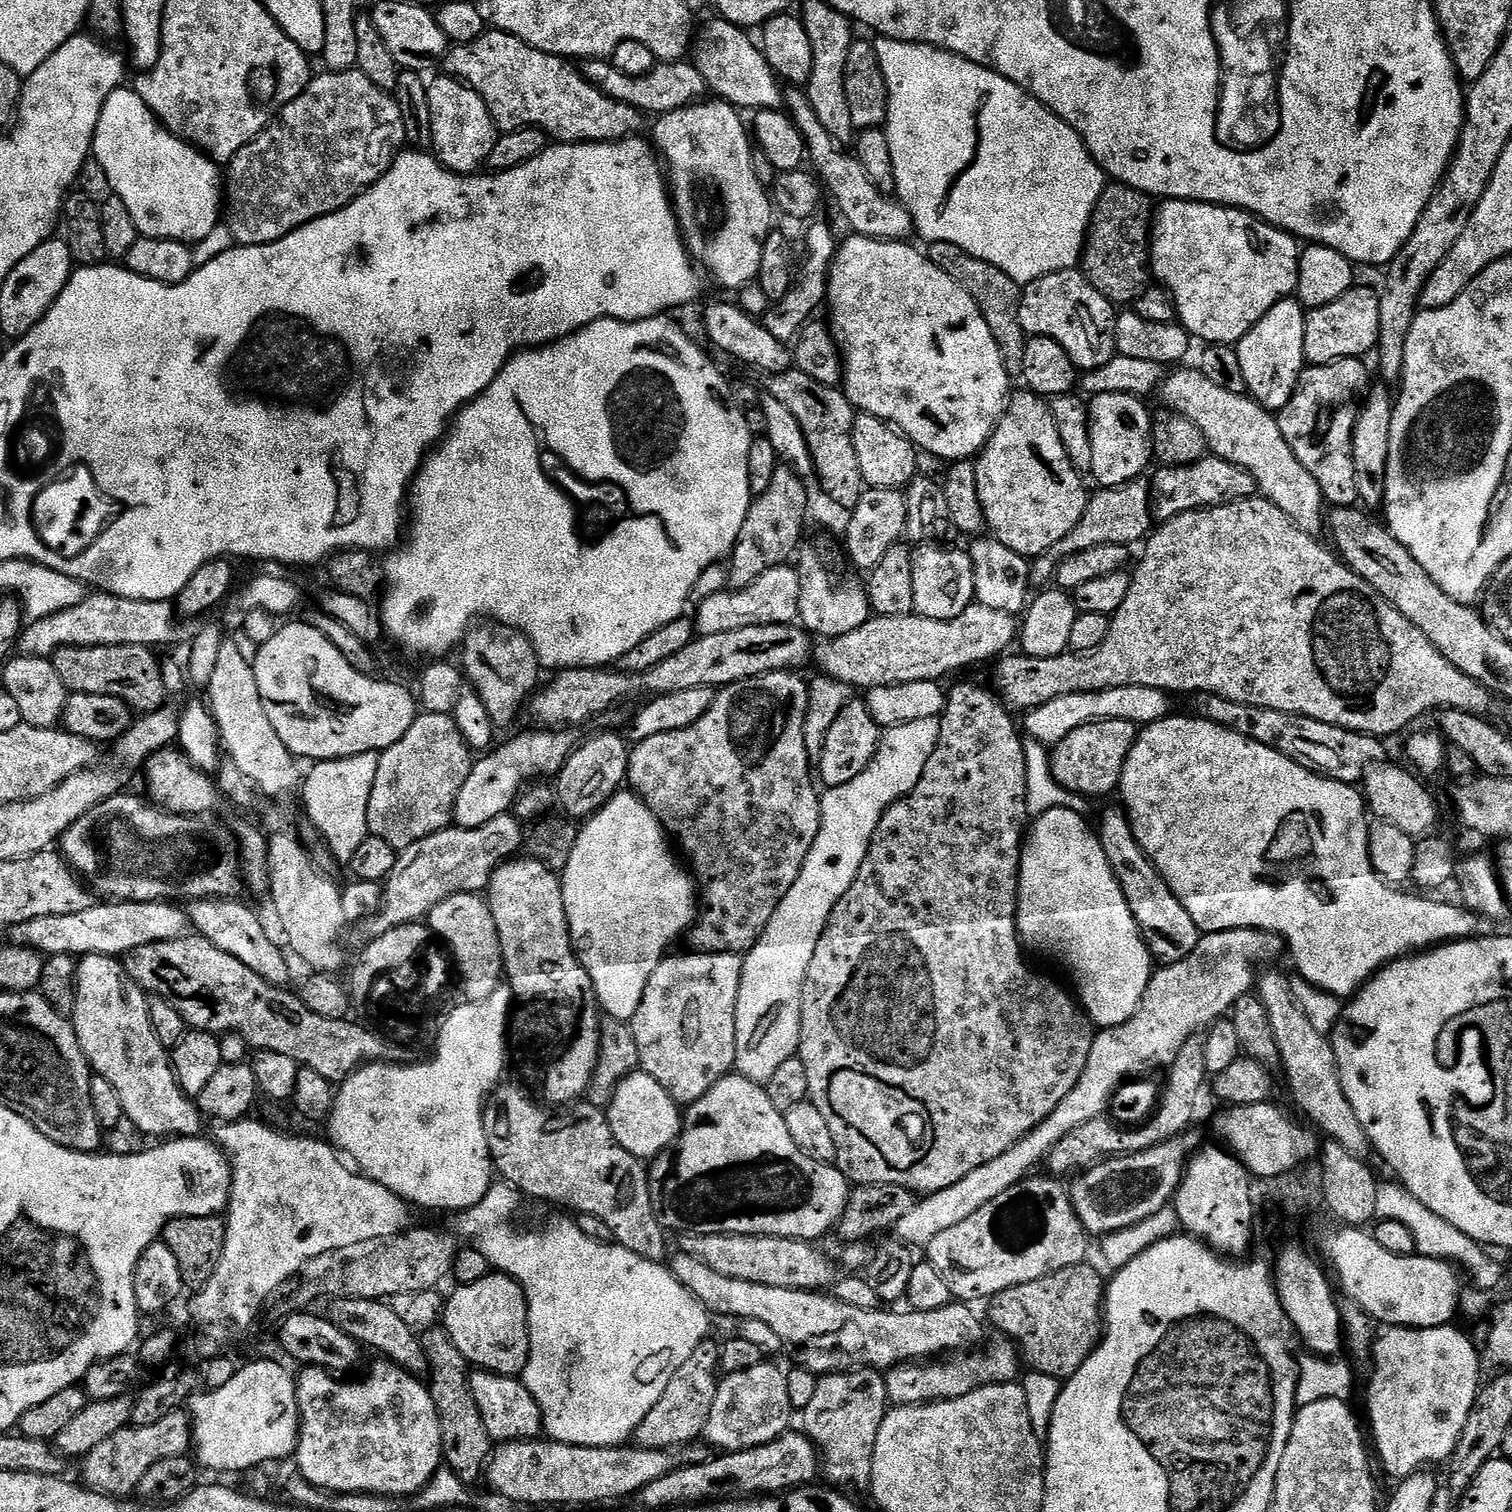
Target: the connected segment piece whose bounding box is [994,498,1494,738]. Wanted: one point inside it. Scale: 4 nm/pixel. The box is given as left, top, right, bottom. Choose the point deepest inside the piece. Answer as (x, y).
(1236, 601)

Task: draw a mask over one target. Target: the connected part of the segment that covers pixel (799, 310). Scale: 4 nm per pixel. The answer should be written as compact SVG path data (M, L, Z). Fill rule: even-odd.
M815 221L808 227L806 234L806 258L802 260L800 275L786 298L782 299L773 308L764 313L762 323L766 330L779 341L789 343L793 341L806 326L808 318L823 304L827 299L828 276L832 267L833 258L836 256L838 240L835 240L831 228Z

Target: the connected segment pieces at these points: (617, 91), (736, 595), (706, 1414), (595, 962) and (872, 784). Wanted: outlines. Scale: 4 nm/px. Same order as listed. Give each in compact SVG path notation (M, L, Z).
M611 59L585 60L582 64L582 75L591 82L602 94L614 98L631 108L637 108L641 114L652 112L653 117L665 116L667 112L682 110L686 106L705 99L709 84L698 74L695 63L687 59L657 63L656 68L645 76L622 74L612 65Z
M783 564L774 570L766 570L766 574L750 582L750 586L710 594L710 598L699 601L695 605L696 631L701 636L709 636L710 634L726 634L730 630L742 630L746 626L796 624L800 619L799 593L800 574L795 567Z
M712 1342L699 1344L678 1366L674 1378L670 1378L666 1390L662 1390L662 1398L654 1402L654 1410L646 1414L646 1418L638 1425L634 1433L634 1440L642 1448L663 1448L665 1450L679 1450L693 1442L699 1441L704 1434L706 1418L710 1418L710 1409L714 1406L714 1394L718 1383L716 1368L721 1367L722 1352L715 1348Z
M621 790L609 798L606 806L583 821L576 833L574 854L570 854L570 862L566 862L562 869L564 905L572 947L586 974L590 974L595 1003L609 1020L632 1021L642 1002L642 994L646 994L646 982L650 982L650 974L654 974L671 949L668 947L680 935L681 939L696 919L698 885L686 871L685 865L672 857L672 852L673 845L659 818L641 802L635 792Z
M935 716L918 718L918 722L906 722L902 726L887 729L880 737L880 745L870 766L862 770L862 774L858 774L854 782L829 788L820 796L818 838L814 838L814 846L810 854L806 854L806 862L794 886L790 886L786 898L778 902L778 910L774 910L774 918L770 918L762 938L744 956L736 1011L735 1071L746 1079L753 1080L755 1084L767 1085L768 1080L774 1078L778 1066L797 1055L800 1046L802 986L806 982L806 970L810 970L810 958L814 958L814 946L818 946L818 938L822 938L834 906L838 906L842 894L846 894L854 878L858 878L858 870L866 858L866 850L874 838L874 830L878 830L878 822L884 817L884 811L891 804L897 804L903 796L912 793L914 786L918 786L922 770L926 770L926 762L930 754L934 754L939 733L940 722Z

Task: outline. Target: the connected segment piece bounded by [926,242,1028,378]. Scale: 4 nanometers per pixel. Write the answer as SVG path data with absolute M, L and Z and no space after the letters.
M950 242L929 243L926 255L930 262L934 262L934 266L950 274L950 278L954 278L954 282L958 282L958 286L962 286L962 290L966 290L970 298L974 298L982 318L986 318L986 326L990 326L990 334L994 334L994 342L998 342L998 350L1002 354L1009 377L1023 377L1024 351L1028 340L1020 321L1021 285L1016 284L1014 278L1010 278L1002 270L998 270L998 266L990 266L990 262L982 262Z

